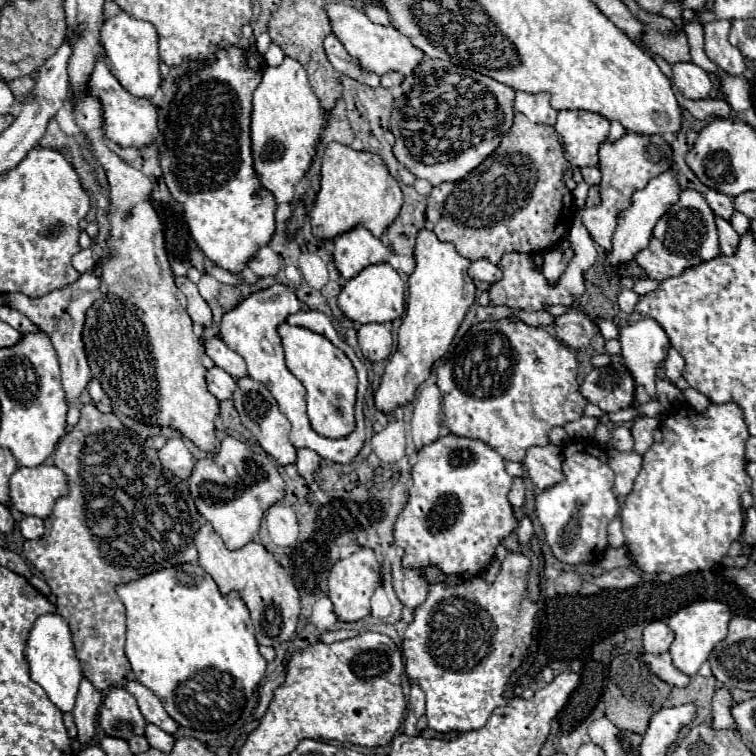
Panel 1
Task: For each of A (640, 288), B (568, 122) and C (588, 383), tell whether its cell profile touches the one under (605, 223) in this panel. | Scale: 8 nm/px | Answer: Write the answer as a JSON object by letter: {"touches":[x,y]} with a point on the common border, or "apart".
{"A":"apart","B":{"touches":[597,151]},"C":"apart"}

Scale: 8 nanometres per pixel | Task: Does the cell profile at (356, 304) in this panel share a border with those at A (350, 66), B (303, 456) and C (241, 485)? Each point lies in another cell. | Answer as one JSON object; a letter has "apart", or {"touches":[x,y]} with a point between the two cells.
{"A":"apart","B":"apart","C":"apart"}

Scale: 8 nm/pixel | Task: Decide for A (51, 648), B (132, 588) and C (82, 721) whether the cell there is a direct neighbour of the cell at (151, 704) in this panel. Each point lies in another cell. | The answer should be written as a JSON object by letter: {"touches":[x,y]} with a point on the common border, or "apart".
{"A":"apart","B":{"touches":[159,699]},"C":"apart"}

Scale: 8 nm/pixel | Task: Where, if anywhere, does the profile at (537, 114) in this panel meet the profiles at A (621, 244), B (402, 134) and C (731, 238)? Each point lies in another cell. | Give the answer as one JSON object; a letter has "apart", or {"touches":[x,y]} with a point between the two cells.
{"A":"apart","B":{"touches":[512,101]},"C":"apart"}

